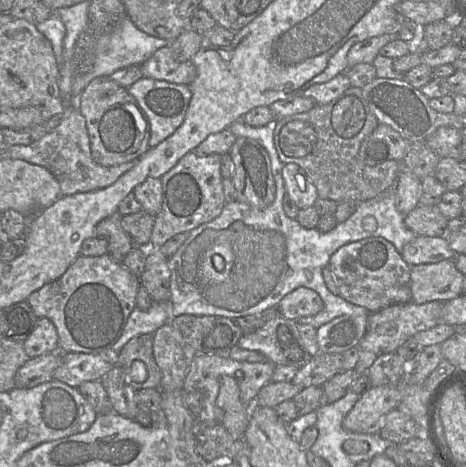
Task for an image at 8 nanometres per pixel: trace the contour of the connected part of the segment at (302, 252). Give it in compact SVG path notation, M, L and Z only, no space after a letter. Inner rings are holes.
M240 119L232 123L228 130L236 137L246 137L257 141L267 151L276 186L275 199L265 209L257 209L238 200L225 203L218 217L190 231L189 237L168 259L172 317L194 315L236 319L247 315L259 315L270 308L277 308L285 295L299 287L306 287L317 292L324 307L322 311L313 316L297 318L297 323L323 325L342 315L369 314L366 308L354 305L342 297L332 294L324 282L322 272L328 266L331 256L345 244L370 237L382 237L391 242L401 254L403 247L416 237L416 234L406 226L405 215L400 213L395 205L395 184L377 197L357 203L356 209L350 217L346 221L338 223L331 231L322 233L317 227L307 229L301 226L298 220L289 218L283 209L285 186L282 168L284 163L279 159L275 148L273 125L252 127ZM367 216L373 216L377 221L374 231L367 231L363 228L362 221Z

